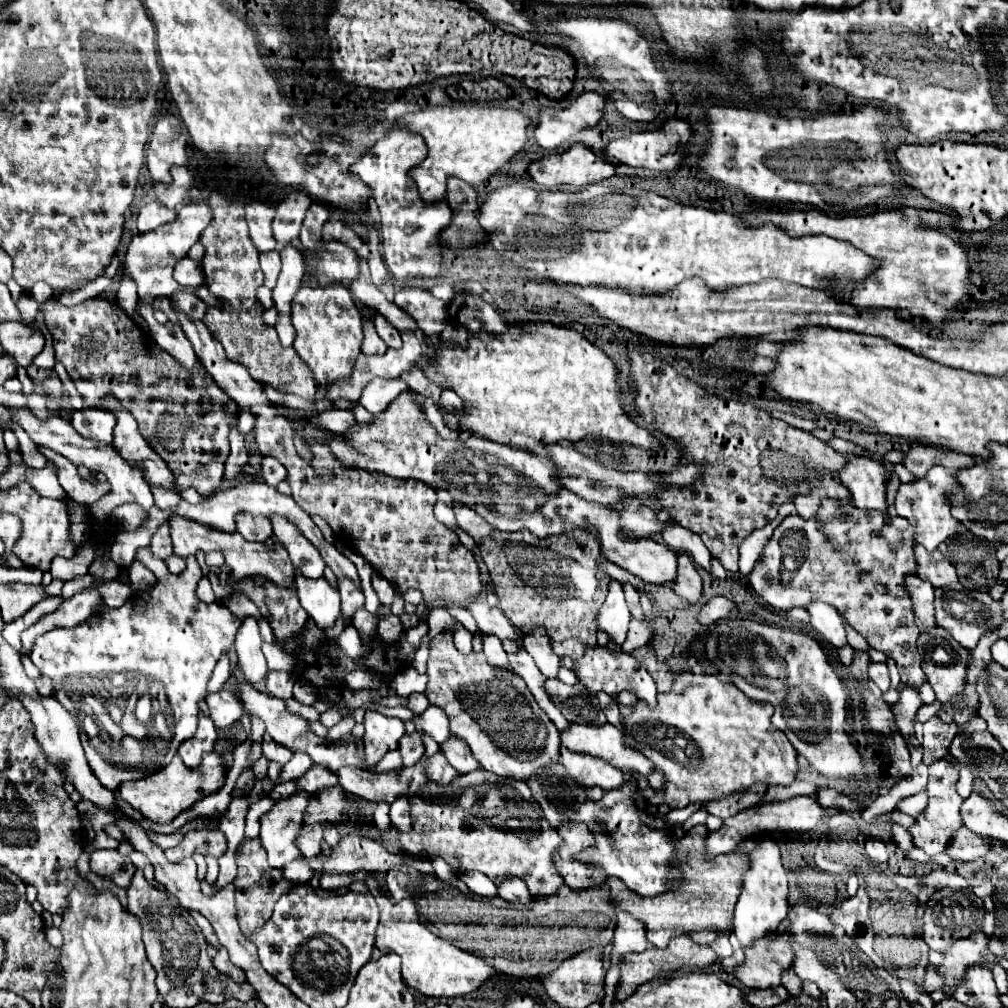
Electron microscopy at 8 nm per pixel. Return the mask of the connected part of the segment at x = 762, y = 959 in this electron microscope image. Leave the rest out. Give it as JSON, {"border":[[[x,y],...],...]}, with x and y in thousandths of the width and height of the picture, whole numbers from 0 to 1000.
{"border":[[[773,923],[771,931],[755,931],[755,935],[739,940],[739,954],[731,958],[729,968],[739,980],[763,980],[775,976],[775,966],[785,960],[785,954],[785,929]]]}

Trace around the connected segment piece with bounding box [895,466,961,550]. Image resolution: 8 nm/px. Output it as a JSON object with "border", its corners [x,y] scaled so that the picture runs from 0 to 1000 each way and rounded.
{"border":[[[926,462],[916,474],[910,474],[908,478],[894,480],[888,492],[888,506],[894,514],[900,514],[904,524],[906,524],[906,534],[910,540],[918,542],[920,546],[928,546],[934,538],[943,534],[949,524],[953,522],[945,512],[943,512],[943,502],[939,496],[934,492],[934,488],[939,488],[938,484],[932,486],[932,482],[938,482],[938,478],[947,478],[947,472],[938,468],[936,462]]]}

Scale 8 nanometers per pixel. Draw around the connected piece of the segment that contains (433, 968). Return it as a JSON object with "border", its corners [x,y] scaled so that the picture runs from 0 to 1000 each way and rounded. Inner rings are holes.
{"border":[[[366,869],[362,877],[370,883],[372,893],[378,903],[378,915],[374,921],[374,938],[370,942],[370,952],[392,944],[398,948],[398,968],[404,978],[416,982],[422,988],[434,988],[434,990],[451,990],[451,988],[461,988],[479,978],[485,972],[491,972],[495,964],[485,958],[479,950],[465,946],[434,927],[430,927],[426,921],[422,921],[416,915],[416,907],[412,901],[410,893],[398,893],[390,897],[382,887],[378,887],[378,879],[372,869]]]}

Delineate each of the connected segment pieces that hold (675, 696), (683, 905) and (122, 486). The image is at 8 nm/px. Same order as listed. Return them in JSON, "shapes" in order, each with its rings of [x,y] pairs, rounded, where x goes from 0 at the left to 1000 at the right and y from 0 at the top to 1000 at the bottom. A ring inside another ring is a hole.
{"shapes":[[[[676,667],[670,671],[668,683],[664,687],[652,688],[650,704],[634,694],[628,700],[628,708],[618,712],[620,740],[636,744],[640,752],[648,756],[648,764],[660,768],[658,786],[664,786],[664,794],[670,798],[684,796],[703,796],[709,792],[723,790],[731,784],[741,784],[747,776],[787,776],[791,768],[791,746],[780,729],[766,717],[759,722],[759,714],[765,712],[767,702],[763,698],[743,694],[731,681],[711,675],[705,669],[686,669]]],[[[695,819],[686,821],[676,833],[672,833],[672,855],[676,869],[674,879],[670,883],[662,883],[650,891],[636,891],[630,887],[624,887],[624,883],[618,879],[616,873],[606,871],[602,879],[592,887],[600,895],[608,895],[616,899],[616,903],[628,907],[628,911],[636,913],[640,917],[642,933],[652,938],[660,940],[666,931],[672,927],[684,927],[688,935],[691,937],[705,937],[715,927],[723,927],[723,915],[727,911],[727,901],[735,883],[735,869],[741,865],[741,847],[751,837],[747,831],[741,831],[733,835],[729,845],[715,847],[707,855],[699,853],[699,823]]],[[[2,401],[11,407],[11,413],[13,413],[13,419],[17,419],[27,431],[29,435],[41,442],[41,444],[51,444],[55,448],[59,448],[61,452],[64,452],[66,456],[70,456],[72,460],[82,460],[86,464],[92,464],[92,466],[98,466],[106,472],[108,480],[110,480],[110,490],[102,492],[100,496],[96,496],[94,500],[88,502],[89,511],[98,518],[108,517],[111,507],[114,503],[124,500],[124,498],[136,498],[140,500],[144,506],[148,506],[152,502],[152,490],[150,490],[150,484],[148,484],[148,478],[144,476],[144,468],[140,462],[132,462],[128,460],[124,454],[118,452],[118,448],[108,442],[108,440],[102,440],[102,438],[92,438],[92,437],[86,437],[82,433],[78,433],[74,429],[74,425],[70,423],[68,417],[63,417],[59,413],[51,413],[47,417],[39,417],[35,411],[31,411],[29,407],[21,405],[21,407],[15,407],[10,401]]]]}

